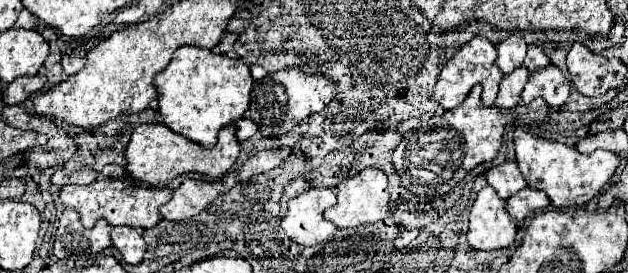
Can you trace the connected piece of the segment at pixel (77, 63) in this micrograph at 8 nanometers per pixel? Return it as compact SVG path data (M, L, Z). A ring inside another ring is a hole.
M64 56L60 64L62 64L64 72L66 72L68 76L72 76L72 74L76 74L76 72L80 72L80 70L84 68L84 58L76 58L76 56Z

